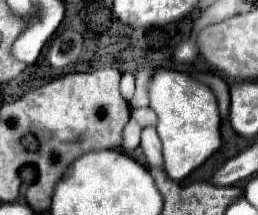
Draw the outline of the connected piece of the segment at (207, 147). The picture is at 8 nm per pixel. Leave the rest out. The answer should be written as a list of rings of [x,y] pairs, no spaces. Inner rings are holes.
[[[155,69],[153,75],[147,81],[147,93],[149,93],[149,105],[155,109],[159,121],[157,121],[157,133],[159,139],[163,143],[163,159],[165,159],[165,171],[171,179],[177,179],[179,173],[191,173],[197,167],[201,167],[213,153],[217,153],[223,145],[221,139],[221,129],[219,129],[219,107],[217,107],[217,99],[211,93],[211,89],[199,81],[195,81],[193,77],[179,73],[179,71],[171,71],[171,69]]]

